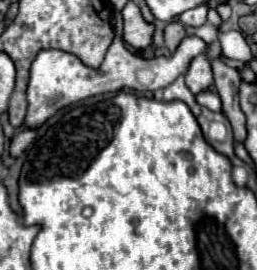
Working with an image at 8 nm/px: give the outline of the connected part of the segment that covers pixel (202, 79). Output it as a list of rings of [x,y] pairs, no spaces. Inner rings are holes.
[[[200,54],[198,58],[194,58],[194,62],[190,62],[188,72],[186,72],[186,86],[198,94],[202,90],[208,90],[208,86],[212,84],[212,70],[210,70],[210,62],[204,54]]]

